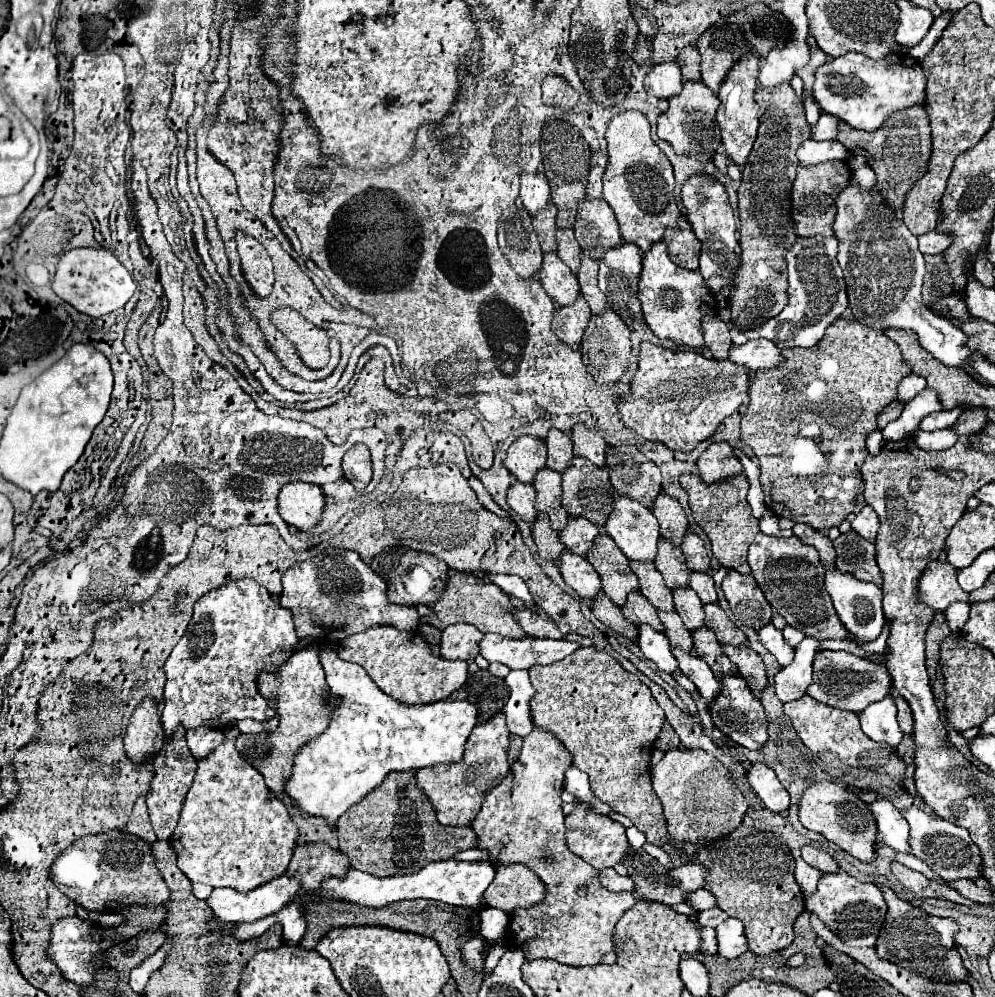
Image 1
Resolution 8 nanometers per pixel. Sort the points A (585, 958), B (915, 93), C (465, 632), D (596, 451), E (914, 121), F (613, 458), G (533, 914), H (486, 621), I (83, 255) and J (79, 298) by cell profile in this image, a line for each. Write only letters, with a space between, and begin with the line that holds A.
A G
B
C
D
E
F
H
I J

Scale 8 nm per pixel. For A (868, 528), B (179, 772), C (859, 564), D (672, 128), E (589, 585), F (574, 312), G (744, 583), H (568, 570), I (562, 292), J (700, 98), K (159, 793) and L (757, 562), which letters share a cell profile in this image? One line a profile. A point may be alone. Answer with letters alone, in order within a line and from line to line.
A
B K
C
D J
E H
F
G
I
L

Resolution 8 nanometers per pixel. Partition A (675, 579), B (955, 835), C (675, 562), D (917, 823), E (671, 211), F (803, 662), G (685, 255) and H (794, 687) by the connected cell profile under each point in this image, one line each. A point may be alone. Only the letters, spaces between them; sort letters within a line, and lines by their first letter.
A C
B D
E
F H
G

